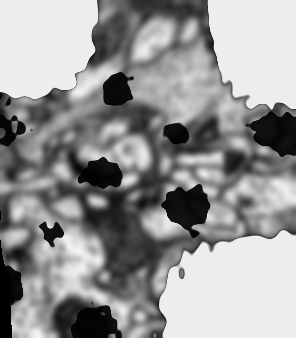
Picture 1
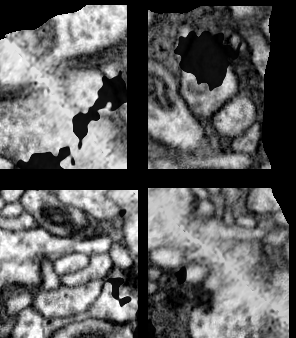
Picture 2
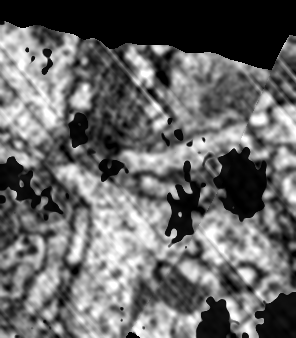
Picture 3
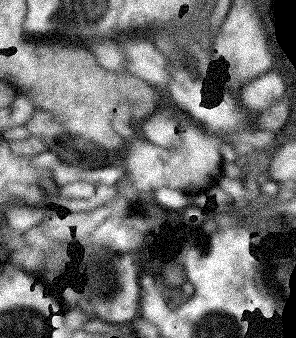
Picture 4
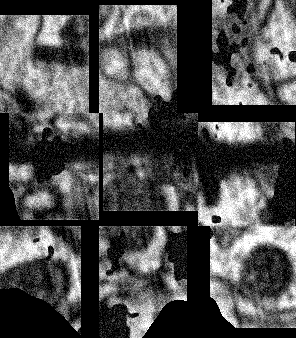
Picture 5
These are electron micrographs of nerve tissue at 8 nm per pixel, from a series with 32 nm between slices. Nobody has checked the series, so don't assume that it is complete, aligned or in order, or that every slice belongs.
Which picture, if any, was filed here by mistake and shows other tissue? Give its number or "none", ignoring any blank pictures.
3

